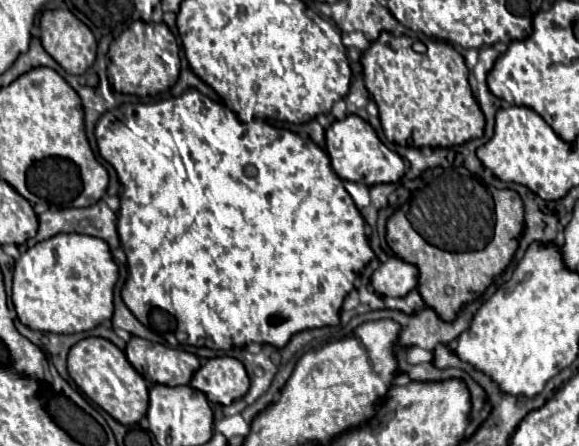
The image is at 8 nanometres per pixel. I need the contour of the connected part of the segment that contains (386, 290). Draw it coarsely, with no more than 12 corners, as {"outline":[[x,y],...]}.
{"outline":[[398,257],[372,275],[378,295],[404,297],[418,269]]}

